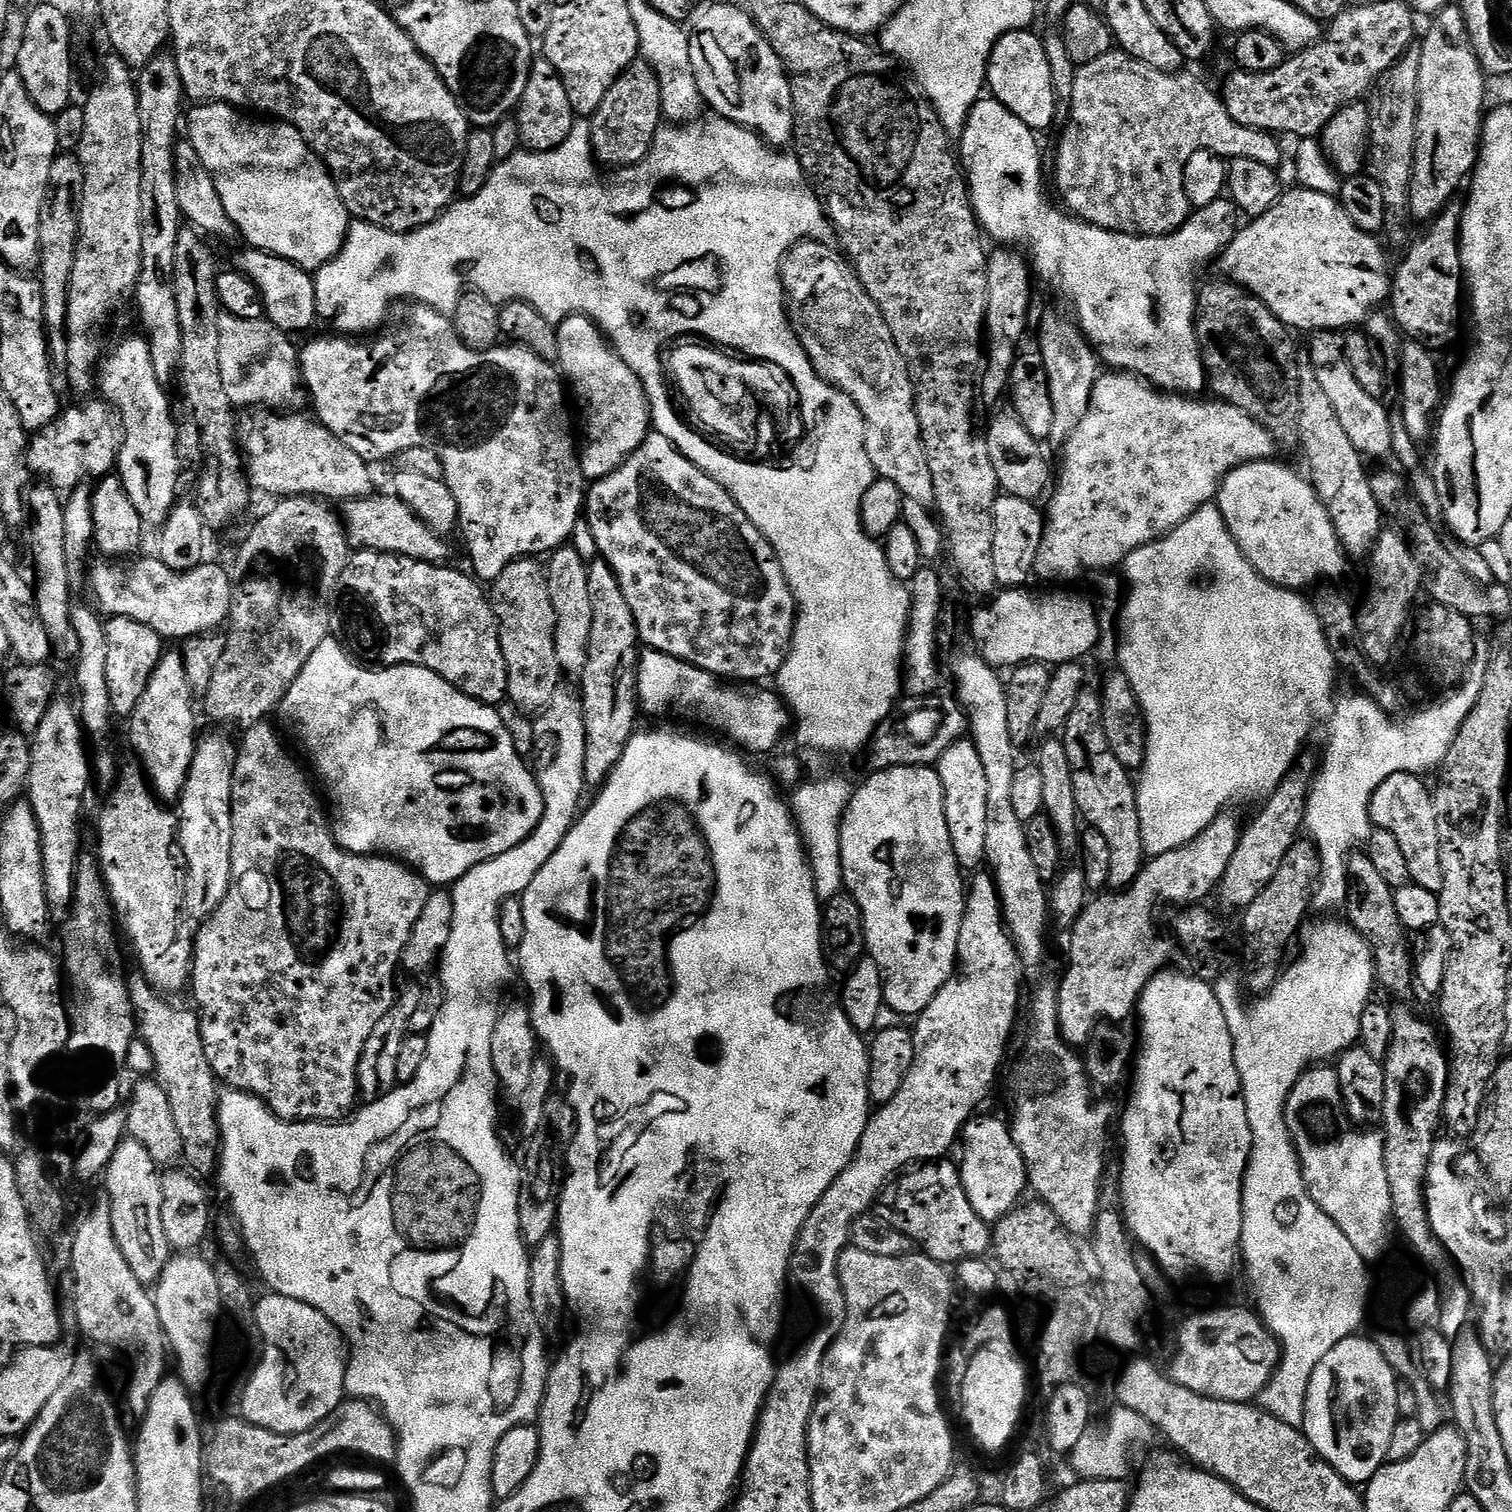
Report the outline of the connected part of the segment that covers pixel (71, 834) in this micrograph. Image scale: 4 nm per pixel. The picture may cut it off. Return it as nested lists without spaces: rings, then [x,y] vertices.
[[[53,699],[38,730],[31,737],[30,774],[26,785],[26,799],[38,818],[38,830],[42,834],[42,866],[44,867],[45,896],[49,909],[67,909],[76,889],[76,861],[82,855],[80,849],[80,811],[84,808],[84,795],[88,783],[93,783],[94,769],[90,752],[84,749],[86,733],[80,722],[75,703]]]

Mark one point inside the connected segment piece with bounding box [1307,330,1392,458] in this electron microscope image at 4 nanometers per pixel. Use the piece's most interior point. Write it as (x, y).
(1367, 424)

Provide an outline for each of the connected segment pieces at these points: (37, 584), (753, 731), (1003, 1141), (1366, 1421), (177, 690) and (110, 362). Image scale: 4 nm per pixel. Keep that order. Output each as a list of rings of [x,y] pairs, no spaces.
[[[36,482],[29,487],[26,493],[26,503],[30,513],[30,528],[32,524],[32,564],[36,567],[36,580],[34,579],[34,591],[36,593],[36,605],[38,606],[38,618],[42,618],[42,626],[46,626],[46,634],[50,634],[52,651],[57,657],[70,656],[76,658],[80,654],[78,646],[78,634],[74,630],[72,621],[72,576],[68,573],[70,561],[66,558],[66,518],[64,517],[64,500],[61,493],[47,482]]]
[[[651,650],[641,655],[640,666],[636,669],[636,690],[645,713],[664,712],[668,704],[677,704],[680,708],[689,708],[702,723],[729,736],[724,738],[737,749],[745,753],[770,751],[790,728],[790,713],[785,701],[775,691],[739,692],[736,688],[739,687],[729,686],[693,664]]]
[[[979,1116],[964,1125],[964,1153],[958,1159],[958,1167],[966,1198],[970,1198],[970,1206],[974,1206],[974,1214],[983,1220],[995,1222],[1021,1203],[1020,1195],[1024,1188],[1026,1192],[1029,1187],[1028,1167],[1012,1142],[1009,1125],[1005,1121],[1003,1124],[996,1116]]]
[[[1357,1334],[1338,1342],[1314,1370],[1306,1394],[1302,1431],[1312,1443],[1312,1449],[1322,1457],[1343,1480],[1353,1486],[1367,1485],[1378,1469],[1384,1467],[1390,1450],[1390,1434],[1394,1434],[1398,1410],[1398,1377],[1380,1352],[1379,1343],[1363,1340]]]
[[[168,650],[160,657],[160,665],[154,670],[138,706],[130,712],[132,721],[128,724],[128,736],[132,739],[132,748],[141,760],[139,763],[153,792],[164,802],[179,801],[188,781],[190,766],[194,762],[198,735],[196,736],[196,712],[192,709],[192,699],[194,693],[186,678],[184,653]]]
[[[137,334],[137,336],[132,336],[129,340],[124,340],[112,353],[105,355],[101,359],[98,365],[98,392],[101,397],[111,407],[115,408],[117,416],[120,418],[120,423],[124,426],[124,441],[120,447],[120,458],[118,461],[118,475],[122,482],[122,486],[125,487],[126,494],[130,496],[130,502],[134,502],[134,510],[138,510],[140,517],[144,519],[145,525],[152,526],[162,526],[166,522],[166,518],[170,514],[172,507],[178,503],[178,489],[180,488],[180,467],[178,466],[178,446],[176,445],[176,421],[177,417],[172,416],[172,404],[168,401],[168,396],[166,393],[165,385],[158,382],[158,374],[154,374],[154,362],[150,362],[150,350],[148,349],[148,341],[143,335]]]

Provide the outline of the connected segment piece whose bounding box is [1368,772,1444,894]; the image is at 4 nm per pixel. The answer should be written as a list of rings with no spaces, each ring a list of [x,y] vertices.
[[[1403,772],[1402,774],[1390,774],[1368,803],[1368,819],[1372,828],[1381,828],[1388,831],[1394,837],[1398,846],[1402,846],[1402,854],[1406,854],[1406,863],[1410,865],[1412,883],[1423,886],[1425,890],[1439,894],[1442,890],[1442,861],[1438,855],[1438,818],[1432,801],[1433,789],[1423,784],[1421,777],[1415,772]]]

